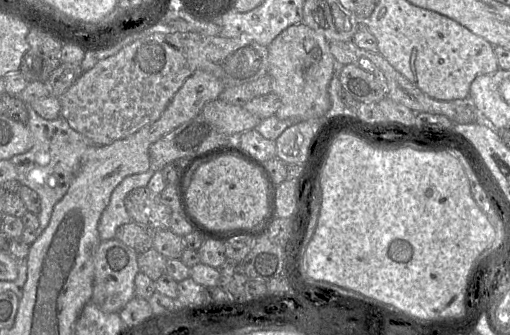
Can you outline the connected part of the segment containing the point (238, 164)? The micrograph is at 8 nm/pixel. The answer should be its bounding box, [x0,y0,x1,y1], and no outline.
[186,155,269,231]

